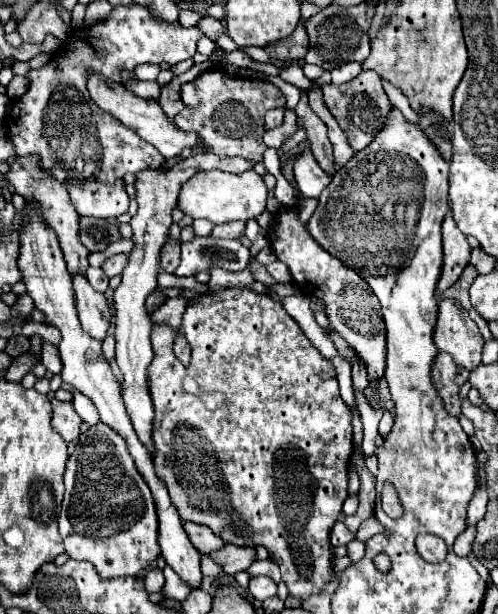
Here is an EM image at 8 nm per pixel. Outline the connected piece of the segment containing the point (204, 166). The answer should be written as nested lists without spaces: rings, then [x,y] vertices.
[[[211,151],[205,153],[193,153],[181,159],[171,171],[161,173],[157,169],[147,169],[137,173],[137,203],[139,211],[131,219],[133,227],[133,251],[129,253],[129,263],[123,271],[121,285],[113,293],[113,317],[115,317],[115,341],[117,341],[117,365],[123,371],[125,383],[121,387],[123,399],[127,405],[127,413],[131,415],[133,427],[141,439],[141,443],[147,447],[151,457],[155,457],[155,445],[151,443],[151,431],[153,431],[153,401],[149,393],[149,383],[147,383],[147,367],[151,365],[153,359],[153,349],[149,343],[149,331],[151,331],[151,319],[145,309],[145,299],[149,293],[157,289],[157,273],[159,273],[159,251],[167,243],[169,227],[173,223],[171,211],[177,205],[179,189],[181,183],[185,183],[189,177],[193,177],[197,171],[207,171],[207,169],[223,169],[229,173],[243,173],[247,169],[253,169],[255,163],[243,157],[219,157]]]

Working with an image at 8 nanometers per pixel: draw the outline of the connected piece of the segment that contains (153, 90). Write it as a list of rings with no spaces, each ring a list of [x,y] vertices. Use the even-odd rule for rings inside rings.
[[[135,81],[135,83],[127,83],[127,89],[139,97],[145,99],[157,99],[161,93],[161,85],[157,81]]]

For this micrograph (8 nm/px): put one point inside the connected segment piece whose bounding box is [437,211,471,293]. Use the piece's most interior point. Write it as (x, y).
(456, 247)

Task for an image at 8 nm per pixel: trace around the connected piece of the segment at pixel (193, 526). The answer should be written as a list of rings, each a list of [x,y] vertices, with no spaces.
[[[185,521],[185,531],[191,539],[191,543],[195,545],[195,549],[199,553],[215,553],[219,547],[223,547],[223,539],[219,539],[209,527],[205,525],[197,525],[197,523],[191,523],[191,521]]]

